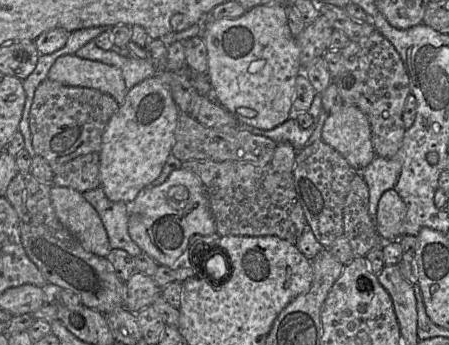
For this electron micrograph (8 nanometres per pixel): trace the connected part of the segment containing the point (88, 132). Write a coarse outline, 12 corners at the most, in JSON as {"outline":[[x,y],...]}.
{"outline":[[45,79],[29,115],[54,174],[99,153],[120,105]]}

